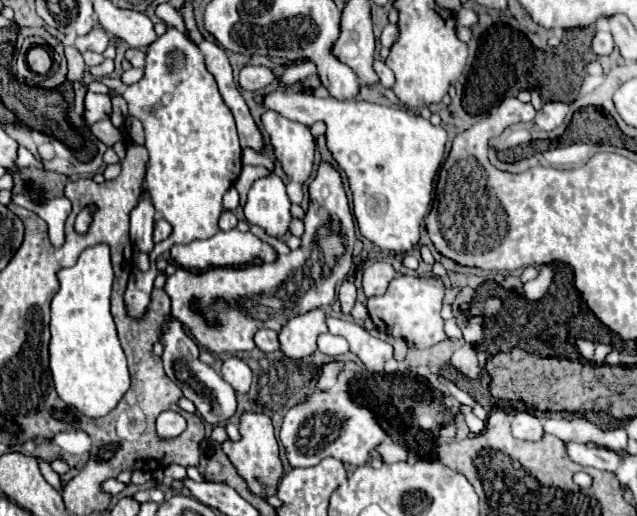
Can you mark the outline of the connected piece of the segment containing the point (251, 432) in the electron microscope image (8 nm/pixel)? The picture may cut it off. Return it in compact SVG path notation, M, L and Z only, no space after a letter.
M242 414L240 434L242 434L240 442L226 440L222 444L224 452L228 454L228 458L236 466L238 474L248 482L248 486L254 494L258 494L262 498L268 494L276 494L276 486L282 478L282 464L278 458L278 442L274 438L274 428L272 428L270 418L266 414Z

